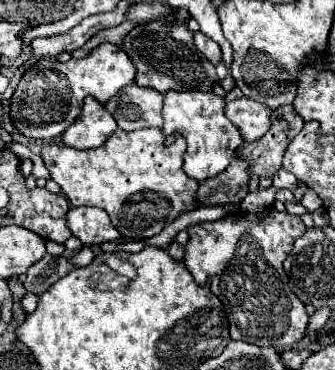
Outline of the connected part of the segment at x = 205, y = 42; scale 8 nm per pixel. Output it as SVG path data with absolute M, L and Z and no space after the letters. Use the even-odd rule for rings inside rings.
M201 31L193 33L193 41L195 41L195 47L197 47L203 55L207 55L207 59L211 59L211 63L217 63L217 61L221 59L221 49L219 49L219 45L217 45L211 37L207 37L205 33L201 33Z

